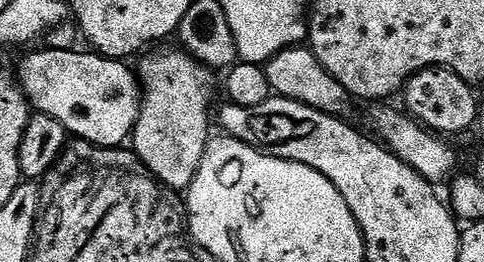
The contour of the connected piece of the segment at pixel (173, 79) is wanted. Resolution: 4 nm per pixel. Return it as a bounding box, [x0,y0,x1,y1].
[136,50,212,189]

